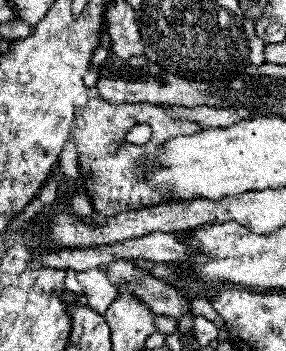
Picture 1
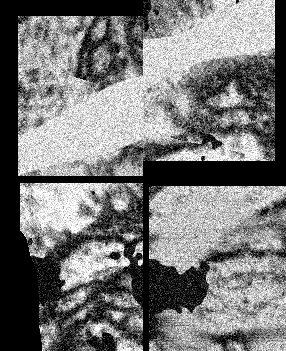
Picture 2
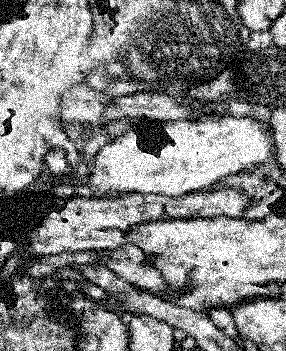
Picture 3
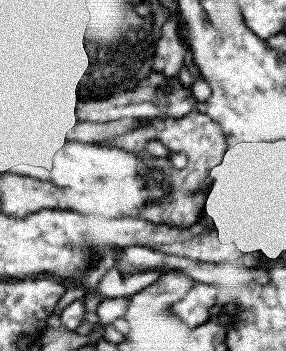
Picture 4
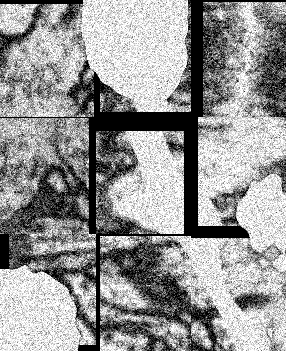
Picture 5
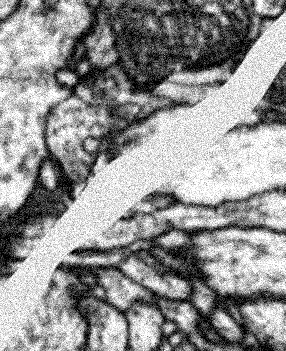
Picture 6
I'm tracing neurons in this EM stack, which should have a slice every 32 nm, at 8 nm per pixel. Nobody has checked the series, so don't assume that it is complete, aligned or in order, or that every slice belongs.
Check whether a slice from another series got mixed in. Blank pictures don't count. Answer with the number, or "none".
none

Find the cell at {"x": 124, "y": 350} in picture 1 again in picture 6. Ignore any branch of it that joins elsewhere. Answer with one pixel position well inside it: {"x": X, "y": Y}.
{"x": 144, "y": 326}

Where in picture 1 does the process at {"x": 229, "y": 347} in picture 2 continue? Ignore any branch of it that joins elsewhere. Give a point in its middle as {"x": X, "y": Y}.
{"x": 206, "y": 333}

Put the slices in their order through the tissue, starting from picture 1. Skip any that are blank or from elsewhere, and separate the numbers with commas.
1, 4, 6, 5, 3, 2

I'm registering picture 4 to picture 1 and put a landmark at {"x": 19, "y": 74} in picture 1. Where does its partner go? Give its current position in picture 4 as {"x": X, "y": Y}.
{"x": 275, "y": 88}

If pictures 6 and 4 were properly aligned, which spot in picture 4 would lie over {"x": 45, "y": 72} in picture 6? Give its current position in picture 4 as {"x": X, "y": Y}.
{"x": 222, "y": 88}

